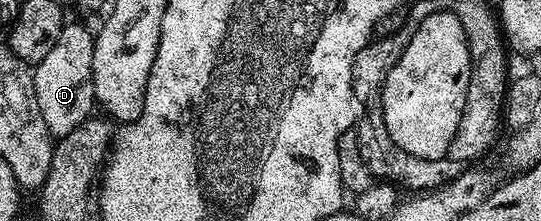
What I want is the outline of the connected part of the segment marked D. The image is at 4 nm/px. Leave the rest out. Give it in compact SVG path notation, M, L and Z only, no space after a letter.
M68 23L57 46L45 54L41 63L34 65L37 106L41 106L41 118L49 126L52 137L62 138L70 134L92 115L91 107L96 107L95 87L93 86L93 50L95 36L83 24Z

